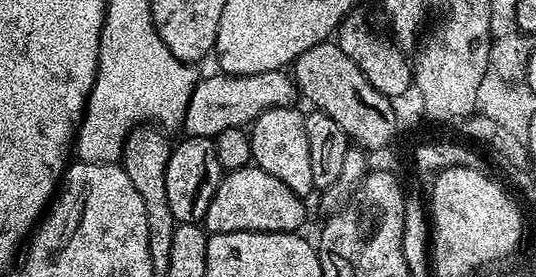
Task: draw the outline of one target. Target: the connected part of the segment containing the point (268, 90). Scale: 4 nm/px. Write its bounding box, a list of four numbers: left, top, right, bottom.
[182,70,297,140]

